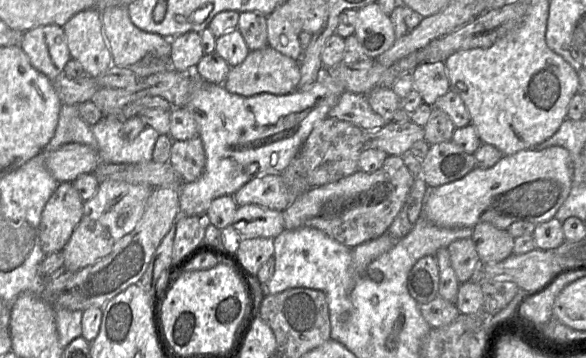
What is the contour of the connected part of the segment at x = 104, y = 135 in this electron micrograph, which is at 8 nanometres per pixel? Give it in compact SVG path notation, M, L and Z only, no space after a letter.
M103 116L91 127L100 161L106 164L137 164L153 160L153 150L160 134L150 126L132 141L122 137L120 117Z

